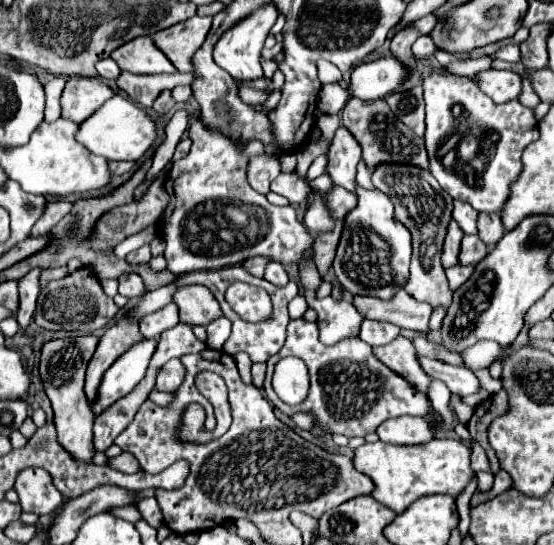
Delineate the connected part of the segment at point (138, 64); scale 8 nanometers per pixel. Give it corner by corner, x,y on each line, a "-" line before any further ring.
140,36
122,44
112,52
116,64
132,74
174,74
176,66
164,56
164,52
152,42
150,36

